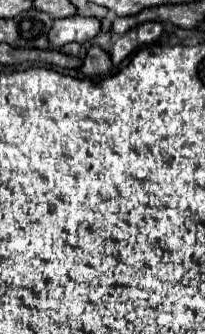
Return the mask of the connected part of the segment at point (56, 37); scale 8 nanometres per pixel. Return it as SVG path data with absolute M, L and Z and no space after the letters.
M66 16L54 20L54 26L48 34L48 40L54 46L64 46L68 42L90 42L100 32L100 20L84 18L84 16Z

